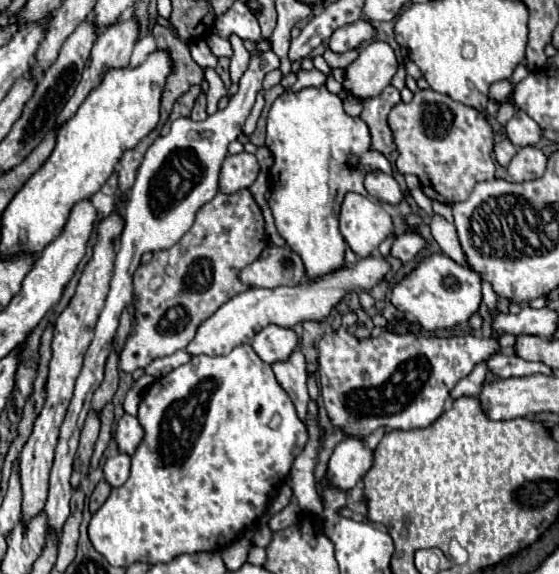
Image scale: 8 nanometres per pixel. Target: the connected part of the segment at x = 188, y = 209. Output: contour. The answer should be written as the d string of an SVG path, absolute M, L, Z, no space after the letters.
M267 51L263 55L251 55L251 63L247 71L243 73L239 81L239 91L231 97L229 105L215 115L209 115L205 121L191 121L191 119L177 119L171 125L169 135L159 137L145 153L145 159L137 171L137 181L127 195L127 207L125 207L125 227L121 233L119 251L115 257L115 269L111 279L111 291L107 295L105 307L99 315L95 337L85 353L85 363L81 369L81 375L75 385L75 395L71 399L69 411L65 415L65 421L61 425L59 445L55 449L55 463L51 469L51 487L49 487L49 499L45 505L47 513L47 529L55 535L61 533L63 523L69 517L69 499L73 495L73 489L69 485L69 477L73 471L73 457L79 443L79 431L85 423L85 417L91 409L91 397L99 383L103 381L103 367L113 347L113 337L119 327L119 315L121 311L131 303L133 299L133 273L139 267L141 255L147 251L161 251L167 247L173 247L193 225L197 211L207 205L219 191L219 171L227 157L227 145L235 141L245 125L245 119L251 113L251 107L255 103L257 93L263 91L263 75L269 71L279 69L281 59Z

